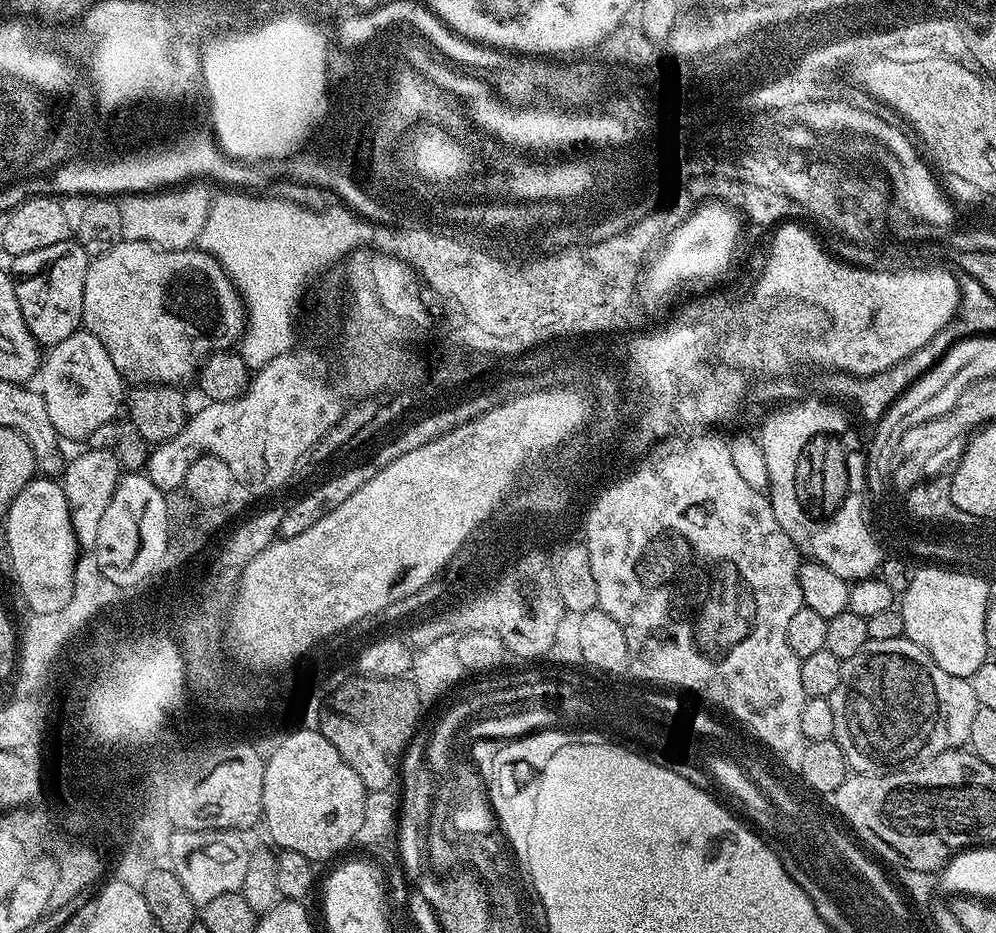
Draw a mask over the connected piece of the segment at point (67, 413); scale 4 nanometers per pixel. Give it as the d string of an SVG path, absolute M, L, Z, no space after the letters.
M87 330L76 332L70 338L51 345L43 357L38 373L38 391L46 398L46 410L54 430L61 438L87 441L98 426L116 420L126 400L126 381L114 370L106 346Z

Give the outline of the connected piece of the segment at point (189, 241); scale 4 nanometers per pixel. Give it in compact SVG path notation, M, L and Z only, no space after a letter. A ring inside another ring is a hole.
M185 182L167 190L156 190L151 194L128 194L119 201L122 210L122 234L125 240L137 240L154 244L166 250L182 250L191 248L199 241L202 226L206 226L206 218L212 209L213 193L208 193L209 185L204 182Z

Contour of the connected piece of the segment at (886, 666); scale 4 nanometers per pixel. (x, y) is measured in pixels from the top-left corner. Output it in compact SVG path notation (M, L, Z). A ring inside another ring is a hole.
M903 635L885 641L869 639L868 644L854 658L843 661L842 678L838 690L830 698L834 710L834 739L848 759L853 773L874 776L886 766L900 766L903 760L916 756L929 744L932 750L948 750L967 741L970 726L977 710L971 679L946 674L922 646L910 642Z

